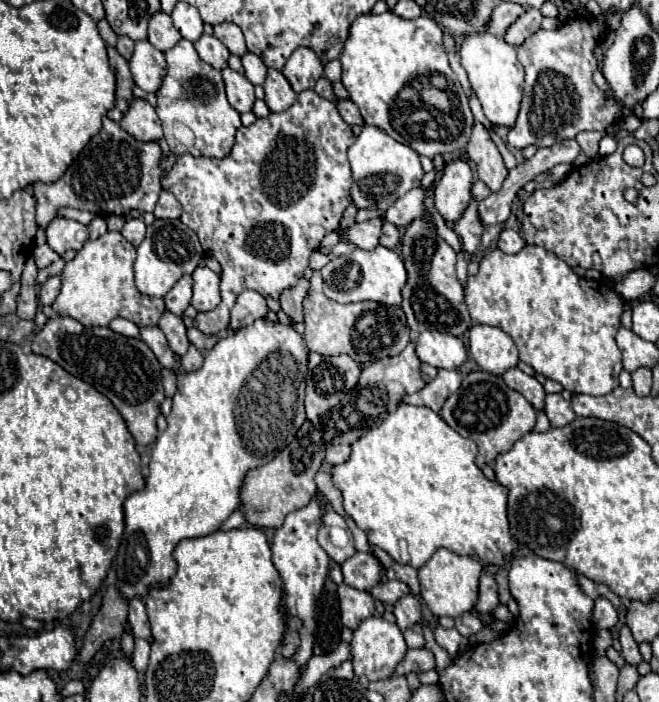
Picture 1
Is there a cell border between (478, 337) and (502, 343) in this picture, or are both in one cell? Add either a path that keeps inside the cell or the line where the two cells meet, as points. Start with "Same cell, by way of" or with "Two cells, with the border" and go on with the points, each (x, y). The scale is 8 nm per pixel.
Same cell, by way of (489, 342)

